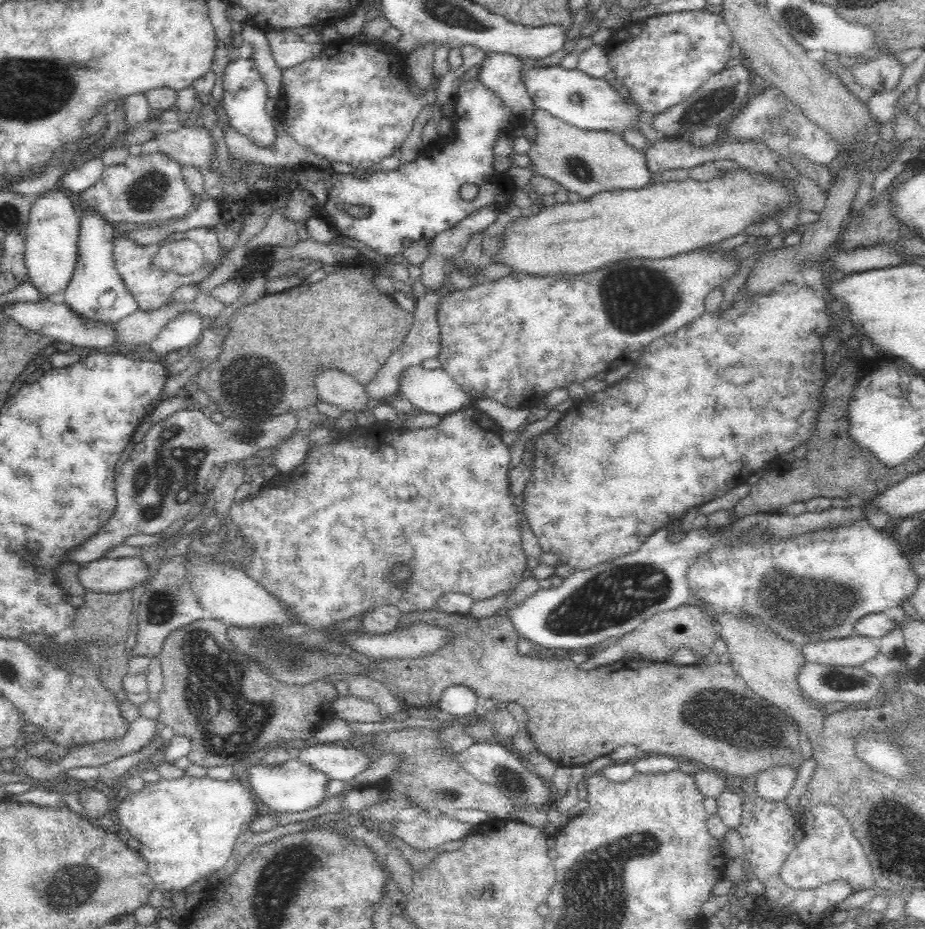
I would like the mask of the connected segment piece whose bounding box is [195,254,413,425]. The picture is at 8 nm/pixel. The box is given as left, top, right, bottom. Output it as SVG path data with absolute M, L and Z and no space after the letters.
M358 255L354 263L350 266L342 266L337 271L327 269L326 278L321 281L310 283L308 285L298 285L276 294L265 294L263 297L247 305L237 308L233 317L233 328L222 345L222 350L218 354L218 359L214 364L200 370L198 378L195 380L199 388L208 394L209 400L215 401L217 410L223 413L226 419L236 419L238 424L254 424L270 420L272 417L284 413L294 413L306 407L316 404L319 398L317 395L316 376L324 370L338 370L342 373L348 373L354 380L362 385L368 384L373 376L382 366L389 361L396 350L404 344L409 330L413 326L413 313L404 311L390 295L381 294L374 286L373 277L376 272L380 272L381 267L374 262L374 259L368 259L365 255Z

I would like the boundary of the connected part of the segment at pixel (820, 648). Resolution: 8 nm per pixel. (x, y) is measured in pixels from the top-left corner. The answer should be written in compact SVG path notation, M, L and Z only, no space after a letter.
M857 634L848 638L806 644L801 647L801 651L808 662L843 667L858 667L880 653L870 639Z

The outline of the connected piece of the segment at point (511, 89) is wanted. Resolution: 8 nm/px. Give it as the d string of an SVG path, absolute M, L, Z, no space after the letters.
M486 51L480 68L478 79L482 79L486 87L493 88L513 112L530 118L533 116L535 107L521 80L521 62L518 57Z

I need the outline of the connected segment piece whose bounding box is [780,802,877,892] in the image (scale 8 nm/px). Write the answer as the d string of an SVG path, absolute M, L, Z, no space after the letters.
M822 802L820 816L814 816L814 824L808 824L808 822L804 824L804 840L798 843L796 848L787 856L780 869L780 877L782 877L786 886L793 889L813 889L820 885L830 884L832 881L844 880L850 885L853 892L857 892L866 888L873 888L877 876L865 855L862 844L853 833L852 822L833 803Z

